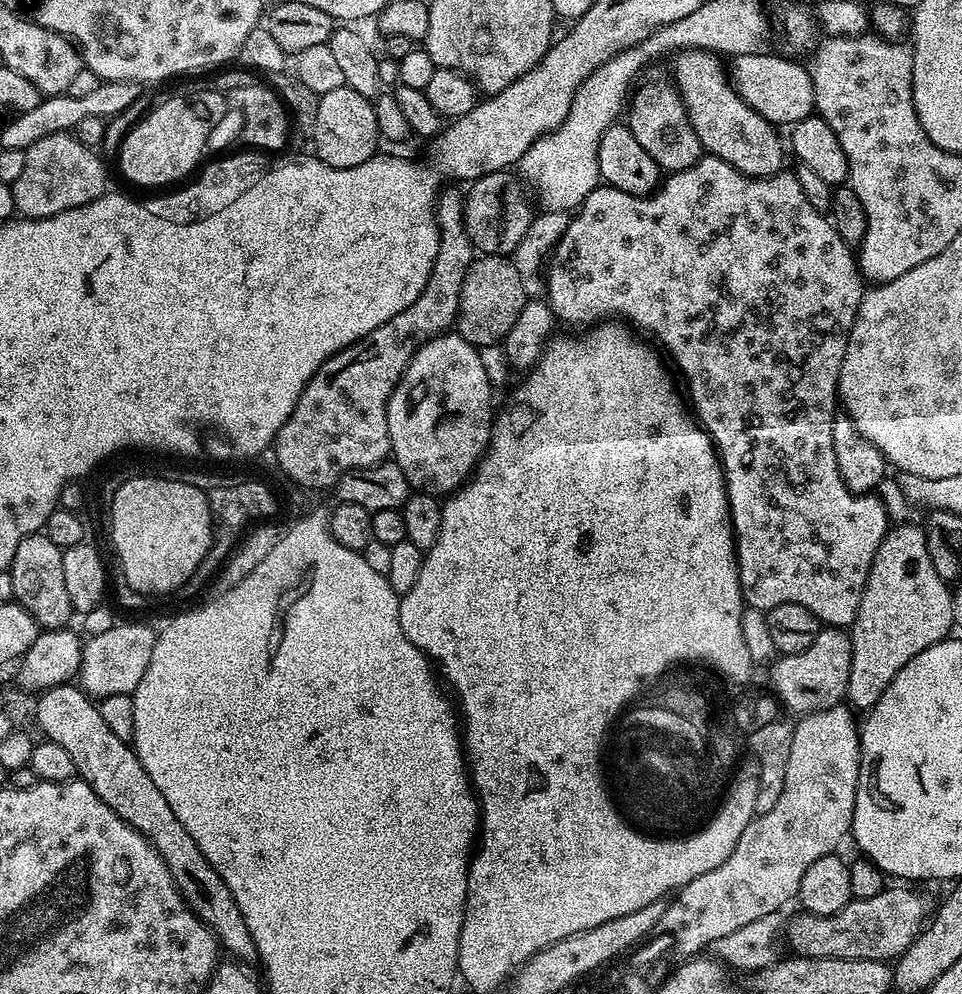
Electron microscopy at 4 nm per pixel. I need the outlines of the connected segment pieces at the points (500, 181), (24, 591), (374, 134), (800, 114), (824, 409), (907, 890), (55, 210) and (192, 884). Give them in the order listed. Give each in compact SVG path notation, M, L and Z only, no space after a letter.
M508 170L491 172L467 185L464 192L464 229L477 253L511 257L534 217L534 209L528 205L523 191L521 181Z
M43 531L22 538L22 542L18 542L18 550L14 550L10 571L14 578L15 603L23 606L44 630L63 628L74 616L70 594L66 594L66 578L62 578L63 553L64 549L54 546Z
M345 86L330 90L330 94L319 97L315 103L316 117L312 120L312 140L316 143L315 159L335 168L349 168L377 155L376 143L381 143L382 137L371 99Z
M761 50L735 57L731 61L732 68L730 67L732 87L744 99L746 106L762 114L762 118L766 118L774 126L791 126L802 122L802 118L813 115L816 107L812 73L796 61L799 59L789 58L787 55L775 56L768 51Z
M705 154L694 166L671 173L646 196L632 196L626 190L607 186L596 187L575 209L565 233L546 260L546 301L560 324L562 322L572 328L588 330L609 318L629 320L634 327L649 332L653 336L651 339L663 349L666 356L668 351L667 359L672 359L677 370L684 375L684 384L688 387L687 403L700 427L715 444L720 465L724 468L728 509L732 515L732 535L736 538L736 565L740 571L740 589L745 605L767 610L794 602L806 606L806 610L810 610L810 614L814 614L821 625L843 629L856 621L872 560L878 546L884 541L884 535L890 530L888 512L883 502L876 494L853 492L844 481L838 458L834 454L838 374L852 323L866 291L866 283L860 277L860 268L852 256L855 256L853 249L848 248L842 238L838 238L838 230L834 230L831 219L810 206L806 194L802 194L795 171L781 170L772 176L749 178L718 157Z
M885 886L872 898L852 899L838 914L810 916L799 914L787 921L786 944L797 956L835 960L895 961L914 944L929 919L928 900L912 886Z
M59 132L38 138L38 142L25 148L24 153L26 167L18 182L11 185L14 190L14 206L25 220L50 218L54 214L62 214L62 210L86 206L103 196L109 187L104 164L96 157L97 153L78 142L72 132Z
M75 683L45 688L37 696L40 697L36 700L36 724L44 731L43 735L47 739L58 742L58 746L70 753L76 767L76 776L87 782L94 794L98 794L98 798L102 798L102 802L106 802L106 806L110 806L110 810L114 810L122 822L141 832L154 846L154 850L162 854L182 898L216 935L223 951L227 955L229 952L232 955L229 957L240 962L255 961L257 954L254 938L246 926L246 918L242 918L234 902L234 894L230 894L230 886L222 882L218 870L214 870L214 866L206 862L206 854L198 850L198 842L194 842L186 826L178 822L174 810L170 810L170 802L166 802L136 757L135 747L110 731L93 697Z

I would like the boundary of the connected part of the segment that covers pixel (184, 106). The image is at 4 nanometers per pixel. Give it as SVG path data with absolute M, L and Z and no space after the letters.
M192 92L189 96L172 96L152 108L120 144L120 172L132 184L160 190L163 184L175 185L183 176L197 171L196 163L208 152L207 139L214 126L229 110L230 104L220 92Z

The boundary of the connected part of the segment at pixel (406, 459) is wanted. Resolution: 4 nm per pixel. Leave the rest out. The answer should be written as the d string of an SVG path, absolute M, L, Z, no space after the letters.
M455 331L432 337L412 355L412 361L400 375L388 403L390 456L402 474L406 474L409 489L444 498L455 492L476 471L476 465L492 441L492 395L494 389L482 367L480 349L466 342Z

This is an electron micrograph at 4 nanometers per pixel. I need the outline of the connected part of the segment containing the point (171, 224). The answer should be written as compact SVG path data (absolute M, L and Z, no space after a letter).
M259 150L243 151L237 156L225 155L225 160L214 159L216 161L204 173L201 171L191 181L193 184L189 188L177 187L172 190L177 192L172 192L169 196L156 194L153 195L156 196L153 200L140 198L138 207L144 208L148 216L156 216L156 220L164 220L168 228L196 228L196 224L204 224L204 220L212 220L212 216L220 216L220 212L228 212L228 208L232 208L236 200L244 200L244 196L248 196L248 192L252 192L256 184L264 184L264 180L268 180L272 172L280 172L280 168L292 168L292 158L277 158Z

